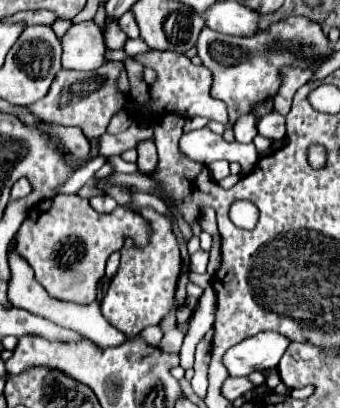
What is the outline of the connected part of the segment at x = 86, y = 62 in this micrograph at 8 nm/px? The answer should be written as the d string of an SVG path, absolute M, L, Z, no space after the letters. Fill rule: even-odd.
M92 20L74 24L62 38L62 50L62 68L66 70L98 70L106 60L102 32Z

